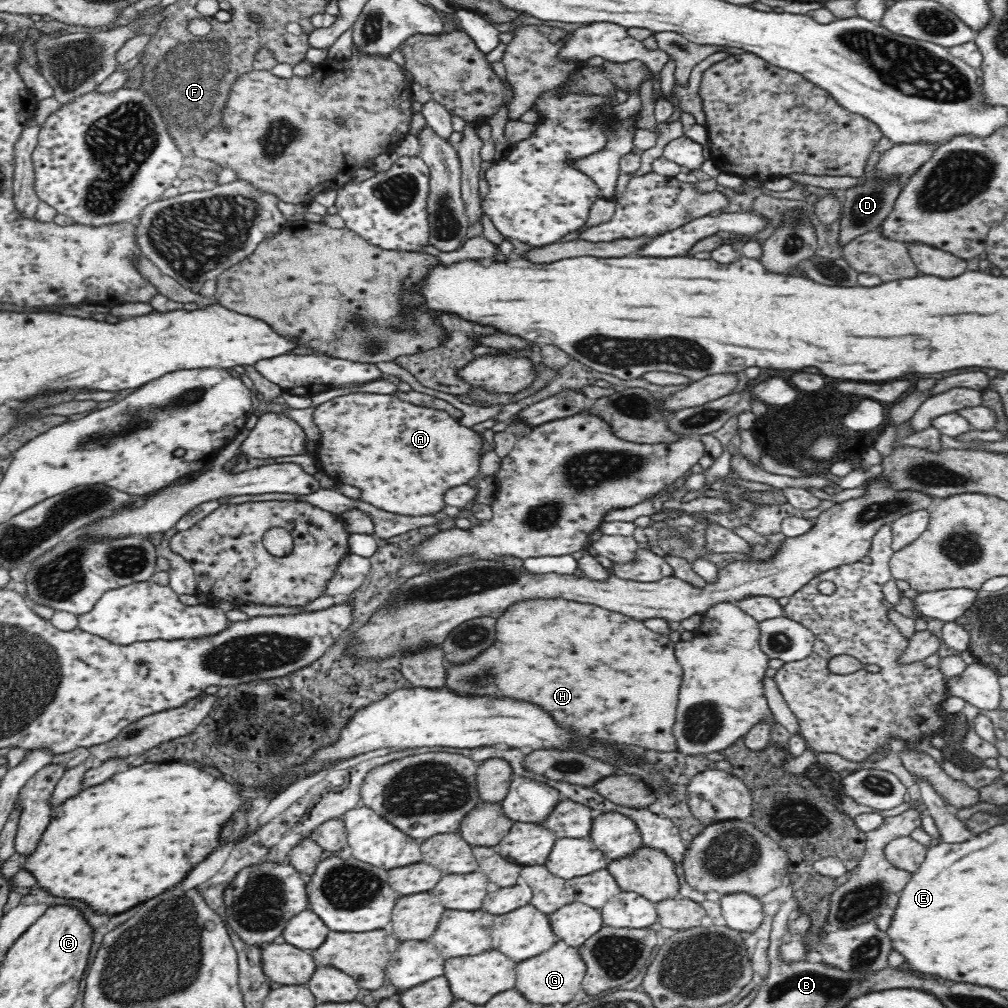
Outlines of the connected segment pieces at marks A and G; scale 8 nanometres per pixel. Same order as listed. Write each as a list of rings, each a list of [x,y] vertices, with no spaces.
[[[358,392],[358,394],[346,394],[346,396],[338,396],[332,398],[328,402],[323,402],[316,406],[313,412],[313,421],[319,428],[320,438],[316,442],[315,464],[317,470],[326,474],[341,484],[354,486],[362,493],[361,501],[366,502],[386,512],[400,514],[402,516],[431,516],[437,512],[444,511],[446,507],[444,496],[448,490],[466,485],[468,480],[476,478],[480,474],[480,459],[482,458],[482,446],[484,446],[484,438],[482,434],[475,432],[472,427],[460,425],[458,420],[454,419],[450,413],[444,410],[428,408],[404,402],[397,396],[390,394],[366,394],[366,392]]]
[[[557,940],[546,952],[517,963],[515,990],[520,992],[530,1003],[542,1006],[566,1005],[570,1003],[578,992],[586,974],[586,963],[579,955],[578,947],[574,948],[563,941]]]

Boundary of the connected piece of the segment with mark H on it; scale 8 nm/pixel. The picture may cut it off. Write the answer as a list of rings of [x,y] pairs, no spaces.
[[[560,597],[521,600],[497,618],[496,641],[473,659],[452,663],[445,671],[446,688],[460,696],[506,696],[543,708],[558,726],[573,730],[574,734],[609,744],[678,751],[672,728],[676,724],[683,670],[675,655],[675,643],[649,630],[642,621],[623,614]]]

